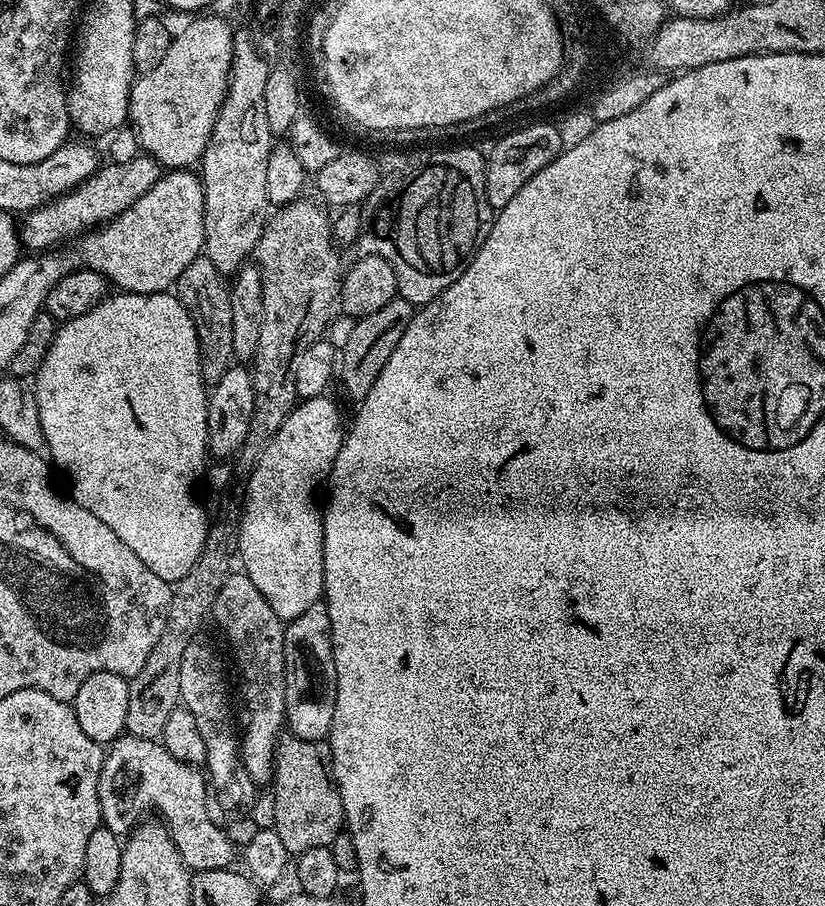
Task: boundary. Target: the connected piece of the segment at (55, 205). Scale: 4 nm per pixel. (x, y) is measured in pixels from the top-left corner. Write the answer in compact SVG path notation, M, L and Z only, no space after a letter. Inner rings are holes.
M147 154L130 158L130 162L105 163L72 192L35 208L23 217L24 224L22 220L22 227L19 229L23 247L33 253L46 252L101 224L107 224L109 220L122 214L122 210L138 202L138 198L142 198L142 194L146 194L150 186L158 183L161 175L162 165Z

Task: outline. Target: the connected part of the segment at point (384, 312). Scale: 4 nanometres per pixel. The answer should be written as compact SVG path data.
M394 298L386 302L382 310L374 310L374 314L356 320L350 338L338 356L338 380L344 383L344 388L353 396L353 401L364 400L366 394L370 394L370 386L378 382L378 374L382 374L382 366L390 362L390 354L394 354L394 346L398 346L402 334L406 334L406 326L410 326L413 315L414 305Z

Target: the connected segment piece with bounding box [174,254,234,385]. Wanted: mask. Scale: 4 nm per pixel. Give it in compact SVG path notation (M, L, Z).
M201 254L194 258L194 262L190 262L190 266L186 266L186 270L182 270L174 285L174 294L182 302L182 306L186 306L196 327L200 339L200 365L204 379L209 385L217 384L234 360L233 315L225 277L220 275L208 256Z

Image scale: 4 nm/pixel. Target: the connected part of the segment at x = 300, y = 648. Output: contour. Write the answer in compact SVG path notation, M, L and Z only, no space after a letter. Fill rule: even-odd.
M323 599L314 602L298 618L284 626L284 661L286 662L286 728L291 735L307 740L327 740L334 722L336 667L330 630L330 610Z

